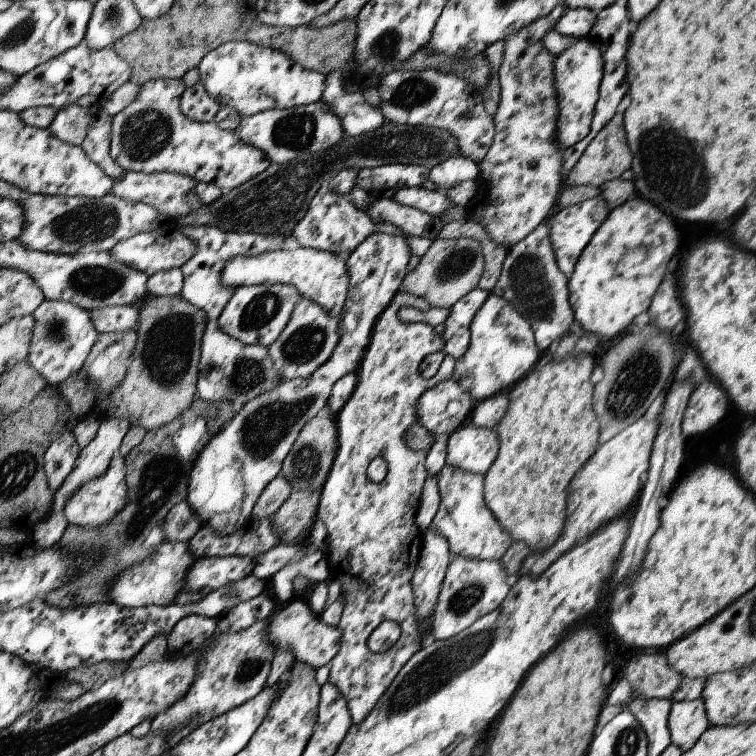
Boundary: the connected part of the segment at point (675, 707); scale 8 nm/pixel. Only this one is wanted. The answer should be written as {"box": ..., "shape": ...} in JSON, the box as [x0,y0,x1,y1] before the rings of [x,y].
{"box":[668,697,710,752],"shape":[[[702,697],[691,701],[673,702],[668,728],[671,742],[682,752],[690,750],[710,726]]]}

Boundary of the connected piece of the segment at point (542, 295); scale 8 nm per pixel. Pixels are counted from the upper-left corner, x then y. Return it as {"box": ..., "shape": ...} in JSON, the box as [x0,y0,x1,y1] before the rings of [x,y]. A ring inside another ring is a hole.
{"box":[490,220,575,352],"shape":[[[548,220],[540,223],[523,241],[507,249],[501,275],[490,291],[506,299],[531,324],[536,344],[541,352],[545,351],[557,338],[569,333],[575,318],[569,303],[567,277],[557,265],[552,243],[551,226]]]}

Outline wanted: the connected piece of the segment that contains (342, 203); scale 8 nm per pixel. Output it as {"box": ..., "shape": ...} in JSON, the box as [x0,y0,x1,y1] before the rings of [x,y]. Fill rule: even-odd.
{"box":[292,187,376,256],"shape":[[[327,187],[322,188],[320,193],[309,202],[306,214],[296,223],[292,234],[296,242],[302,247],[328,251],[334,254],[348,256],[363,240],[376,232],[375,222],[360,209],[356,208],[350,198],[345,195],[337,195],[330,192]]]}

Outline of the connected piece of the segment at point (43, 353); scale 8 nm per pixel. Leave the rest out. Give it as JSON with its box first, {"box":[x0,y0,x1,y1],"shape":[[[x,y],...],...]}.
{"box":[27,298,99,387],"shape":[[[45,298],[32,316],[35,318],[35,325],[27,357],[35,370],[54,387],[69,379],[71,374],[80,372],[99,332],[93,327],[86,309],[60,299]]]}

